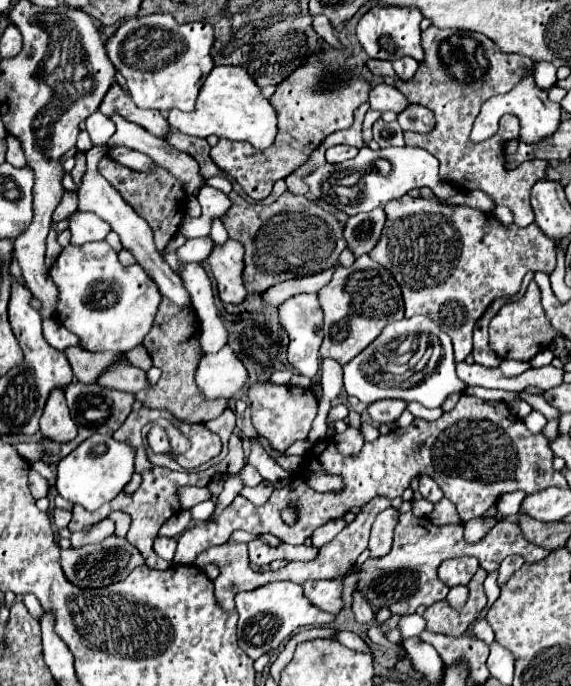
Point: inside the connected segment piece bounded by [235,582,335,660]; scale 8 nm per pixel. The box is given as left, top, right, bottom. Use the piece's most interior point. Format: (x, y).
(267, 615)

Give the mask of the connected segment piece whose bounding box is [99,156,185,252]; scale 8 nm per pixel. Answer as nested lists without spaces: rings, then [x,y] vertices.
[[[103,156],[99,160],[99,172],[103,174],[103,178],[109,184],[115,184],[115,190],[123,196],[123,200],[143,218],[147,220],[147,224],[151,226],[153,234],[155,234],[155,246],[159,248],[159,252],[163,252],[165,244],[177,234],[179,224],[183,220],[183,200],[179,198],[183,192],[181,184],[177,184],[177,180],[161,166],[153,166],[149,172],[135,172],[129,170],[127,166],[111,160],[109,156]]]

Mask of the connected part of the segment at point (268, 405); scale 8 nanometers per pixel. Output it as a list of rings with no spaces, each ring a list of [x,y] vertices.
[[[253,384],[249,388],[251,420],[259,436],[267,438],[271,448],[285,452],[295,440],[305,440],[311,432],[311,424],[317,416],[317,398],[309,388],[275,386],[275,384]]]

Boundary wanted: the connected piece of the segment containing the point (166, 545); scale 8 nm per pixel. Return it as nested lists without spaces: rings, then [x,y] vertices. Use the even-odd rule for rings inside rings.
[[[157,538],[157,540],[155,540],[155,552],[157,552],[161,558],[165,558],[167,562],[173,560],[175,548],[177,548],[177,540],[175,540],[175,538]]]

